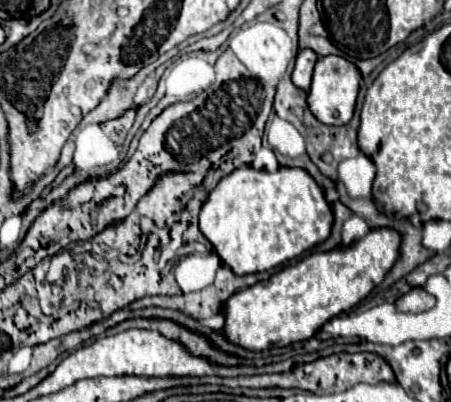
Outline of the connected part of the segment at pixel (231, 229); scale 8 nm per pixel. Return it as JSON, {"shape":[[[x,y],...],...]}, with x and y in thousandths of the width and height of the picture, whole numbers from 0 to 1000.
{"shape":[[[552,413],[525,418],[486,448],[441,532],[441,572],[472,607],[472,622],[490,652],[525,687],[592,677],[650,642],[663,642],[676,622],[712,607],[729,587],[734,557],[738,527],[721,502],[716,473],[672,418],[619,418],[605,433],[592,423],[561,423]]]}

